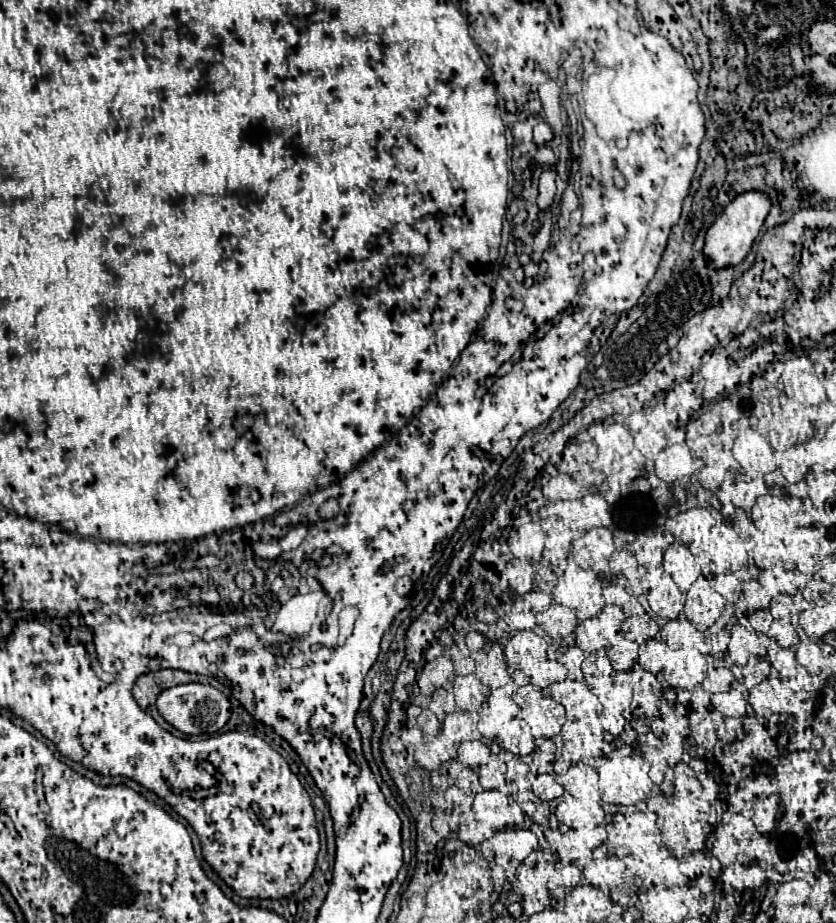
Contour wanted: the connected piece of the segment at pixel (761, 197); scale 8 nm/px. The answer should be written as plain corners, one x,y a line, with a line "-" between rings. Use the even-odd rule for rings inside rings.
747,191
737,195
725,209
723,213
715,219
715,223
709,227
707,237
705,237
705,247
703,253
711,261
715,269
737,265
745,259
745,255
751,251
751,245
755,237
759,235
767,213
771,211
771,199
765,191

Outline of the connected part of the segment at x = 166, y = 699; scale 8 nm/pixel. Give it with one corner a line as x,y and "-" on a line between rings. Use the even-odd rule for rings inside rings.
187,683
165,689
157,697
157,709
167,723
171,723
175,729
179,729
185,735
201,735
201,719
203,719
203,733
215,735
231,717
229,699
213,685
201,685
201,683

